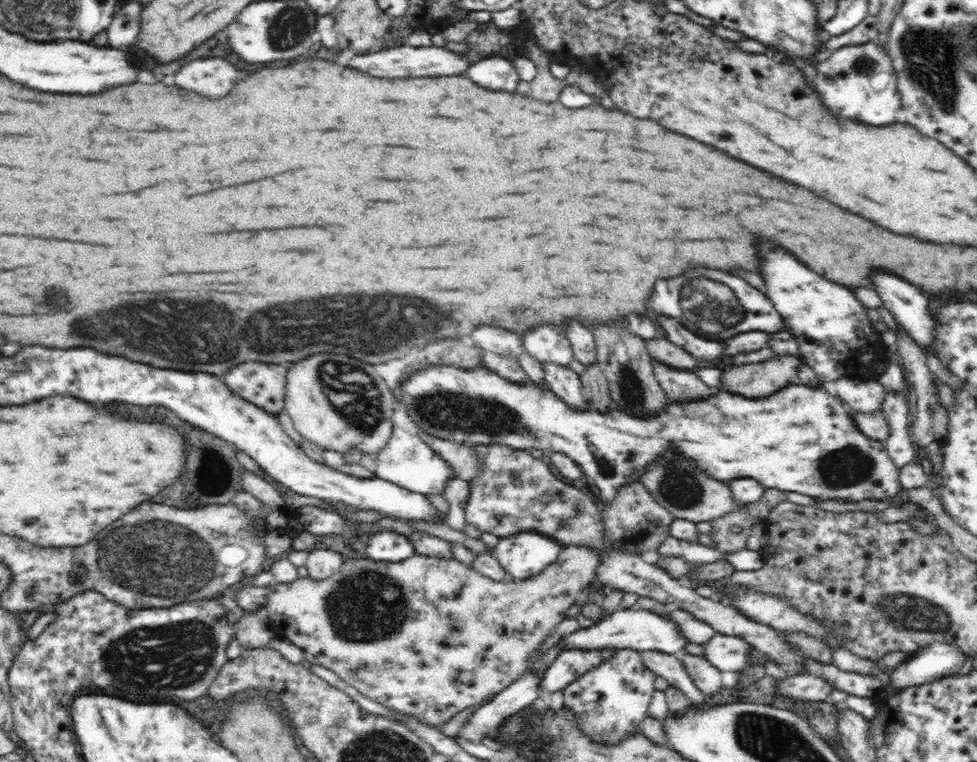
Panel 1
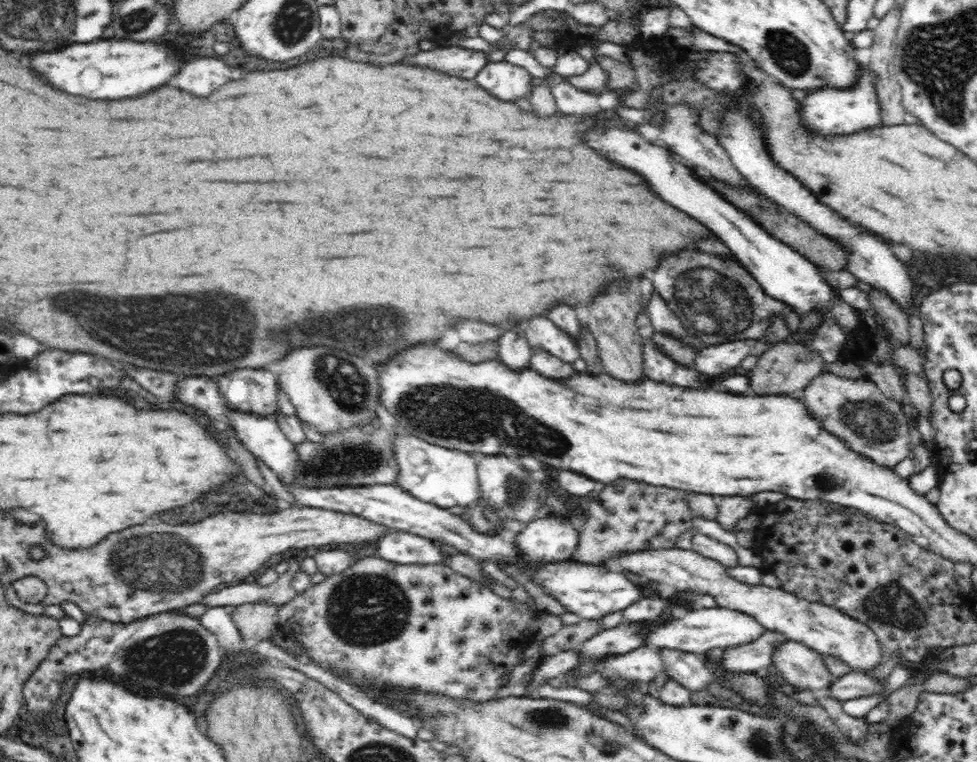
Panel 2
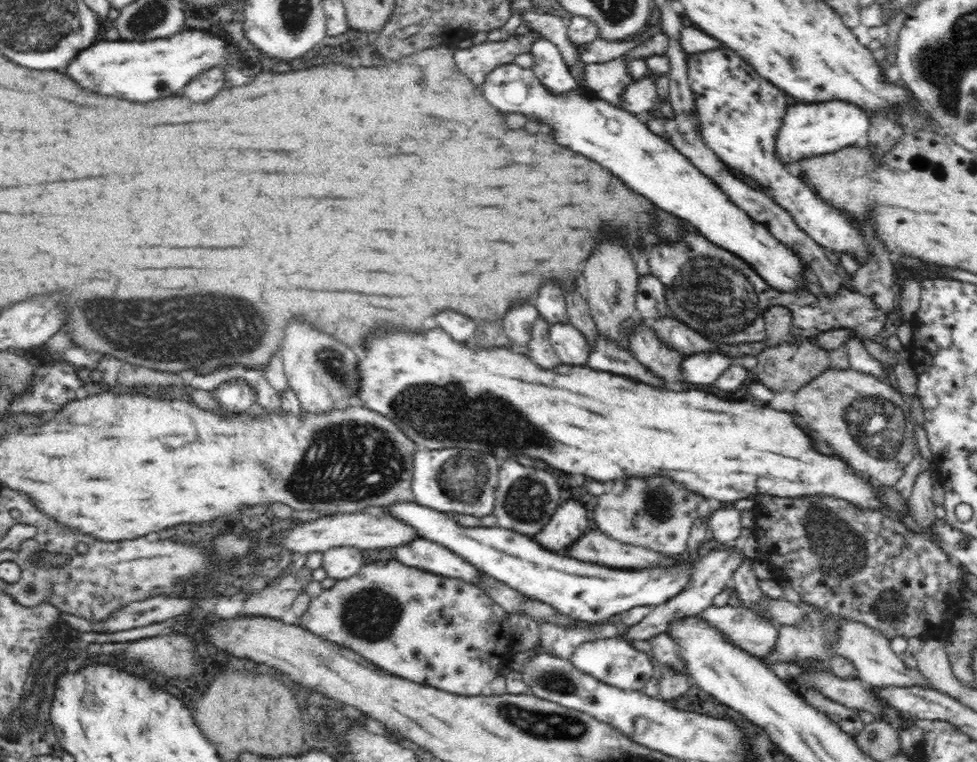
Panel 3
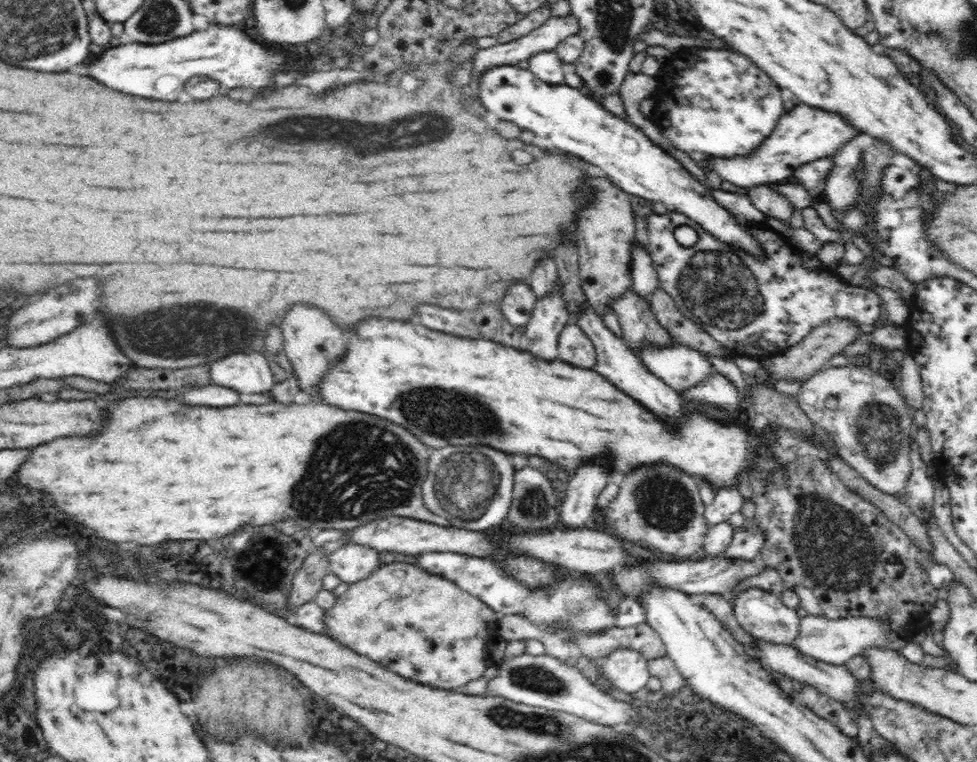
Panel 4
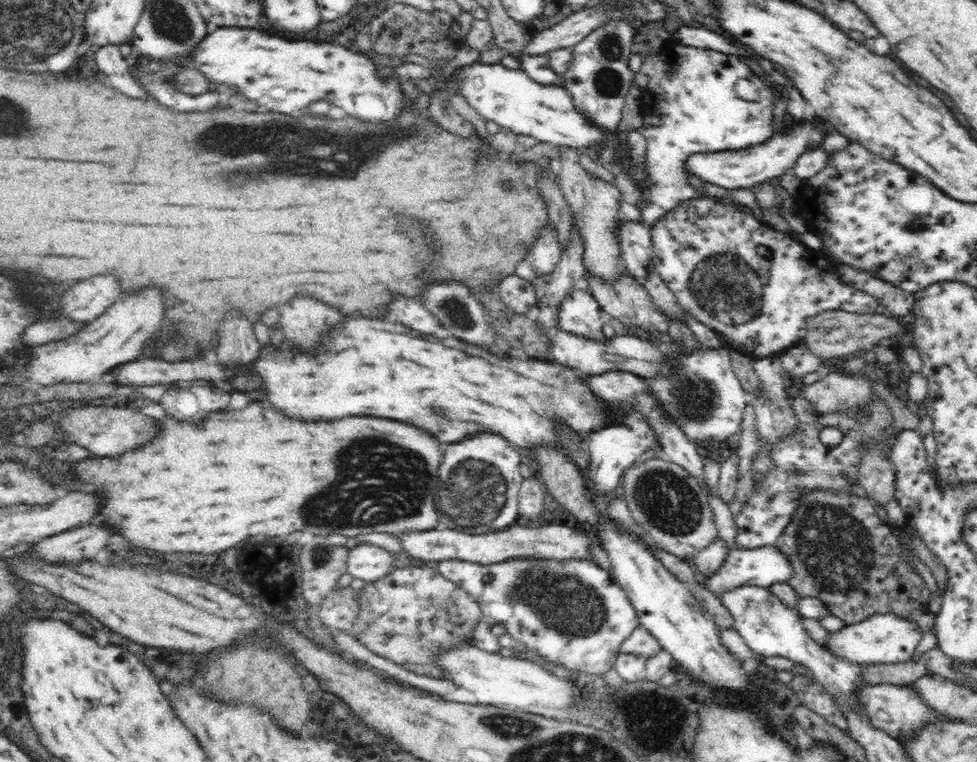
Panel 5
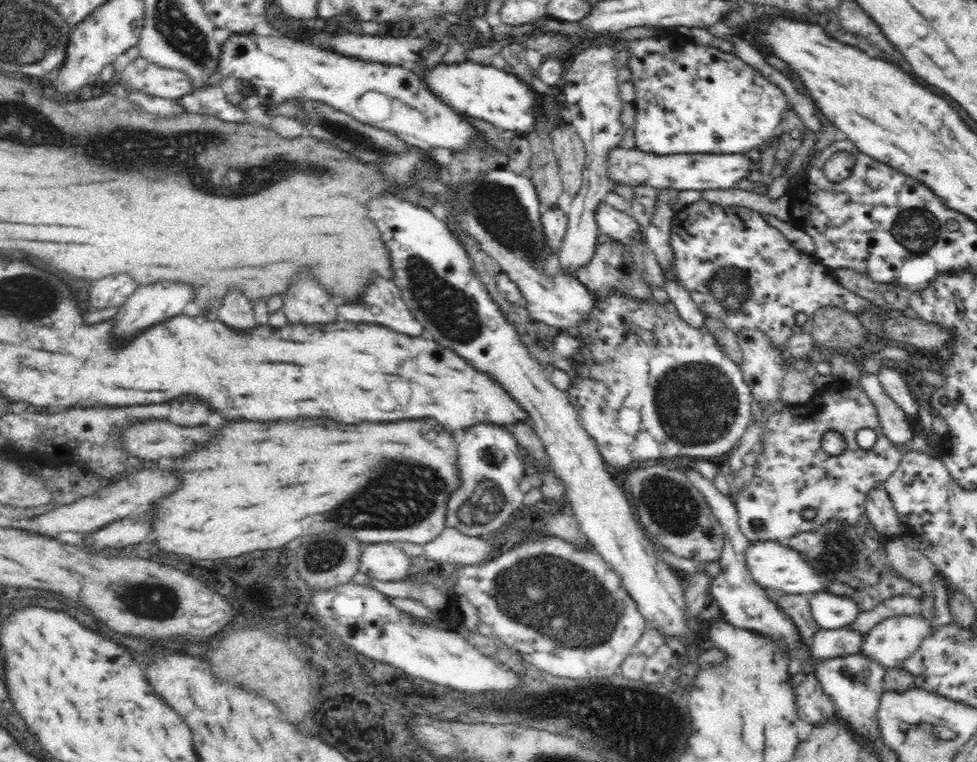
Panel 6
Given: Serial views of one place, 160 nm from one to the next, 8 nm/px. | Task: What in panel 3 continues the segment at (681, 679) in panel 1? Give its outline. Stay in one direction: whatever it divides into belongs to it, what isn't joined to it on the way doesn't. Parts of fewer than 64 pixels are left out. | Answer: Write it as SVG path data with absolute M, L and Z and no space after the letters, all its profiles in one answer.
M618 637L586 642L574 651L569 660L581 672L622 690L642 690L654 674L648 655Z

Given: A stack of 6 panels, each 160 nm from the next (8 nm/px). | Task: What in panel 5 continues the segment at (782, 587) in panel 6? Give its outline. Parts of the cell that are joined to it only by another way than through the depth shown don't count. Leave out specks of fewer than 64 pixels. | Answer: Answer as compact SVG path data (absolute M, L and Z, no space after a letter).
M774 545L755 549L732 548L727 552L720 568L712 576L704 577L705 584L703 586L716 594L748 585L768 588L772 584L787 583L792 578L792 572L794 571L794 567L786 559L786 555L776 549Z

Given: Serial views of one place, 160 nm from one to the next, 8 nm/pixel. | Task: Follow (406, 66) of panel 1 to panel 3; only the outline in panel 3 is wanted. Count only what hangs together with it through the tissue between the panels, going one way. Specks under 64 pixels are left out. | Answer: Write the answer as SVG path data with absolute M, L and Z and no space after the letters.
M530 30L521 36L512 35L503 41L486 41L454 52L454 62L462 74L472 83L480 86L486 76L504 64L514 63L518 54L530 54L534 40L540 33Z

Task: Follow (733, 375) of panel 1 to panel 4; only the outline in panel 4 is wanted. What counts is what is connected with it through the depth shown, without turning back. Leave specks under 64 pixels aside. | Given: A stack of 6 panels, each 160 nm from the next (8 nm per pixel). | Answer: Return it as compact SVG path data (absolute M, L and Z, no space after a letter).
M830 319L818 327L813 328L799 343L792 345L776 356L766 357L761 366L769 373L769 382L773 383L784 379L800 379L804 381L814 373L826 368L826 363L833 356L841 354L848 344L855 342L865 330L864 326L856 325L848 319Z

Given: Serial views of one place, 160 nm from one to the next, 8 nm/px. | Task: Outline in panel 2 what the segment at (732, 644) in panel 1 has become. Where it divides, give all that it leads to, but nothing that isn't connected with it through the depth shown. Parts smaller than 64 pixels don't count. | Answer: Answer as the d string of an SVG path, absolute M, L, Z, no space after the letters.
M766 630L755 642L724 649L721 659L723 669L733 674L763 673L768 666L772 666L775 649L786 642L787 639L780 632Z

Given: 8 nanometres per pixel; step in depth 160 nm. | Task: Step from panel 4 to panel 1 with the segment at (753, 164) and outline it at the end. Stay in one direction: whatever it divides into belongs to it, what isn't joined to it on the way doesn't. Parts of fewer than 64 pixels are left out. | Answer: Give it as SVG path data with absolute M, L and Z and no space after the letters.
M875 42L868 44L843 44L832 56L820 59L813 79L815 91L832 116L860 120L872 126L886 126L895 121L894 114L900 108L900 93L896 88L895 70L886 49Z

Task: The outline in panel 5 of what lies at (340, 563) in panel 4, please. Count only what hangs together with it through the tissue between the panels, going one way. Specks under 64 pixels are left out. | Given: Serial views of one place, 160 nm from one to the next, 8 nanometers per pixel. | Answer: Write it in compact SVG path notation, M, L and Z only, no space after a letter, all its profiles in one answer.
M359 543L353 549L349 549L347 573L352 578L360 578L366 583L376 582L392 574L395 568L394 559L382 547Z

